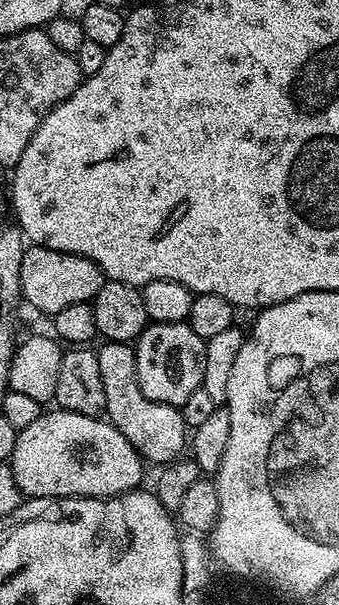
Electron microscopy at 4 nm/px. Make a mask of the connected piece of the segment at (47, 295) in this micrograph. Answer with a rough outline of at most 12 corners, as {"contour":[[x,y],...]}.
{"contour":[[28,245],[22,301],[47,316],[91,302],[103,269],[85,256]]}

